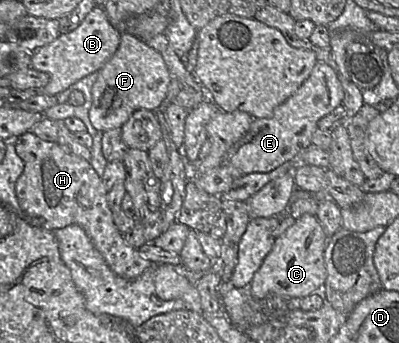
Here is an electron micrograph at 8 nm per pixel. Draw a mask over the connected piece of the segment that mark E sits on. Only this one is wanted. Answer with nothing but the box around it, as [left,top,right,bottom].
[225,61,343,175]

